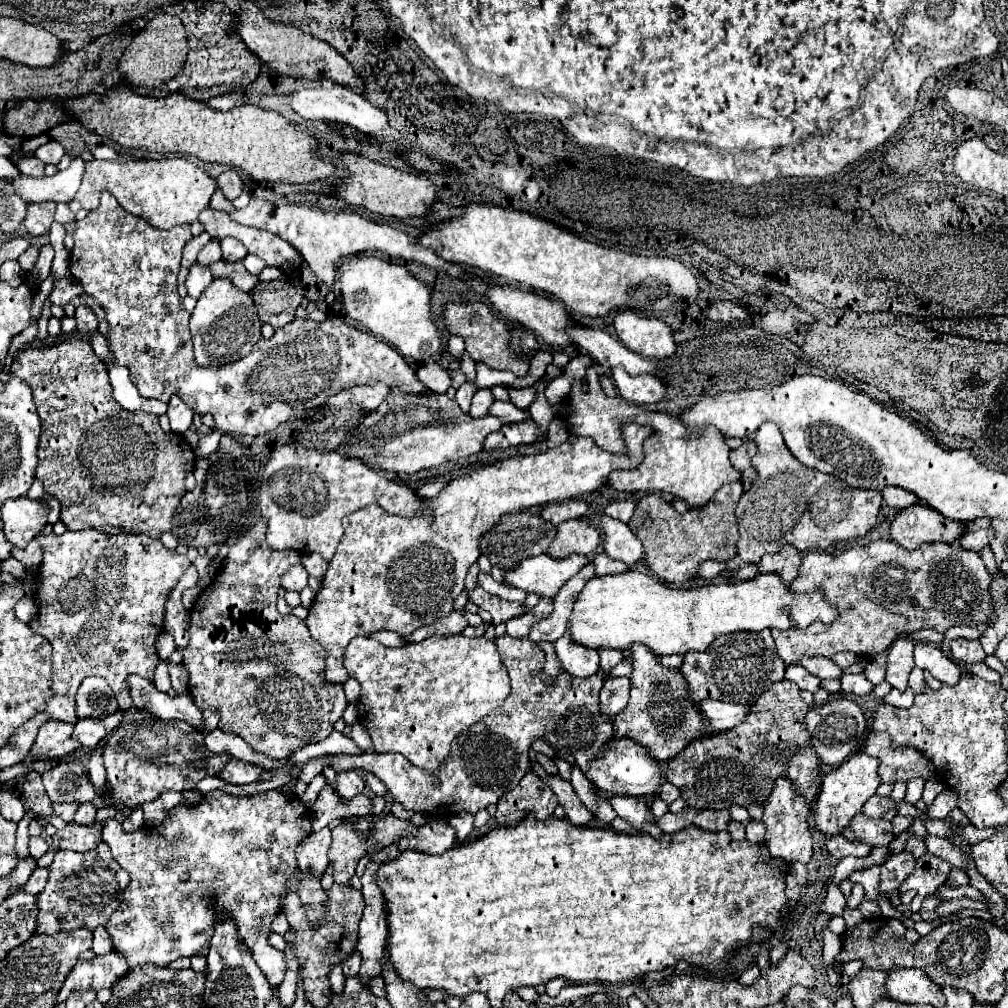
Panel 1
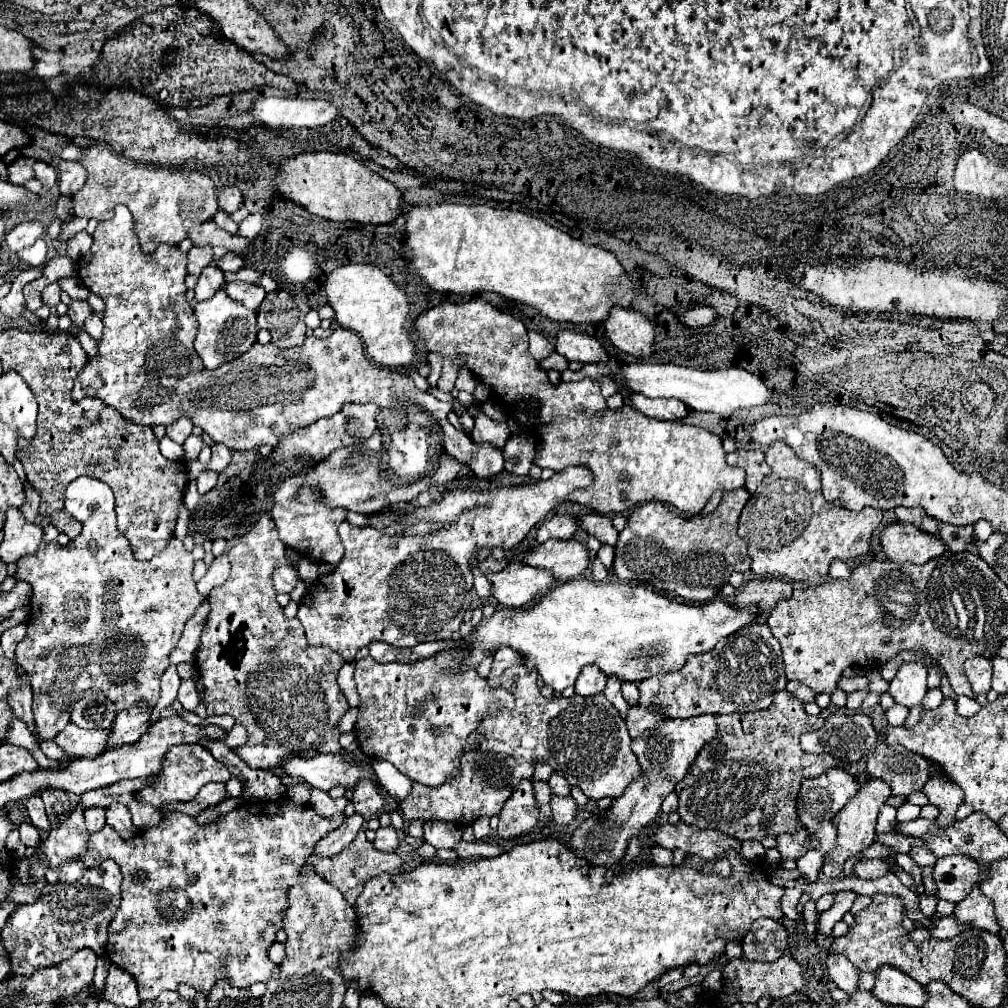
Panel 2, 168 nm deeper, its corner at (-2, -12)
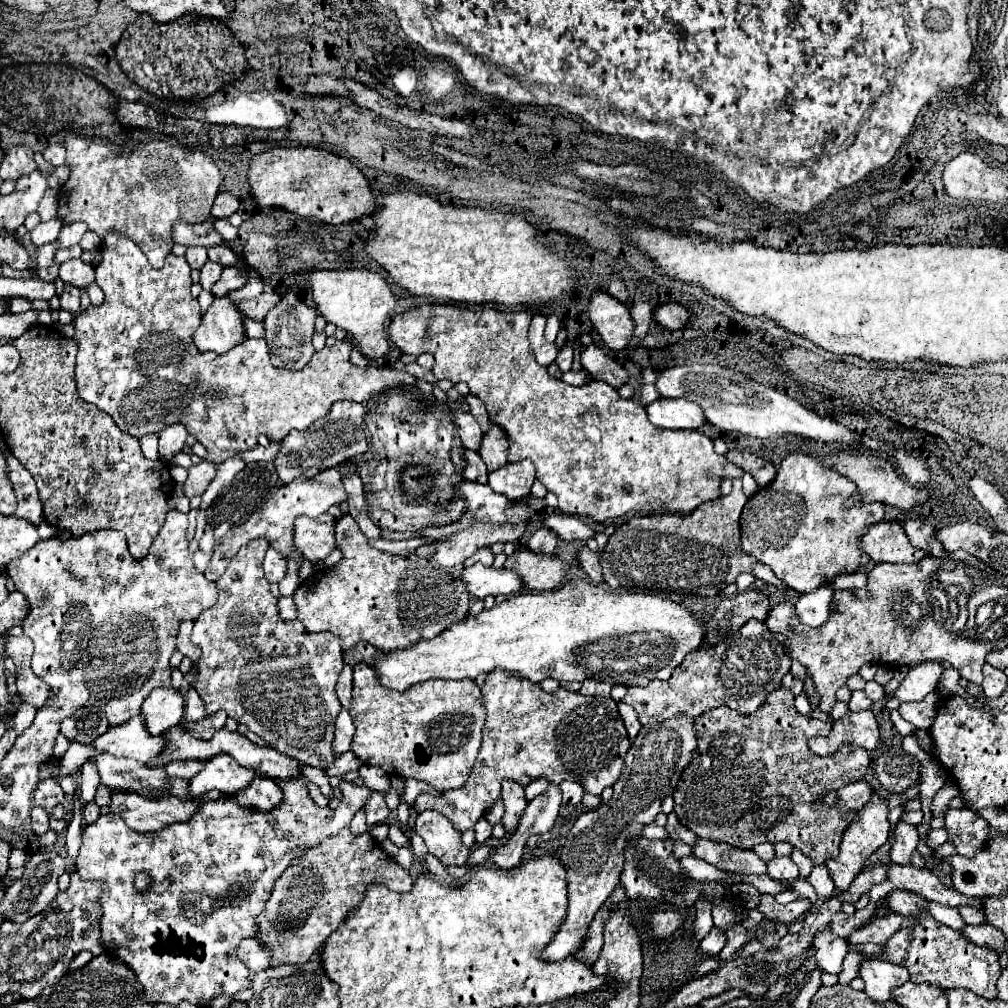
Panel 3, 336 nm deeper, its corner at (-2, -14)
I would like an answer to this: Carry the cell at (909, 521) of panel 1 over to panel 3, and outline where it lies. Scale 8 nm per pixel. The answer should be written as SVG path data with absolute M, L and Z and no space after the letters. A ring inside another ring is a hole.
M877 522L863 534L861 544L875 562L919 562L927 556L923 550L911 546L899 522Z

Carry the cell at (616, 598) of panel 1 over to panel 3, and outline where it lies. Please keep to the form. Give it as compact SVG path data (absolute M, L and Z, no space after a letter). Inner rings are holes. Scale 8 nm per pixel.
M581 578L577 580L571 580L567 582L561 590L551 590L551 592L521 592L517 596L511 596L507 598L505 602L501 604L495 604L491 610L483 610L481 614L477 616L465 616L461 618L459 622L451 624L447 630L443 630L439 636L431 638L431 640L419 640L415 646L409 646L409 650L391 650L391 652L377 652L375 660L373 660L373 668L377 672L377 678L379 678L379 684L387 686L387 688L393 688L397 692L405 692L409 690L413 684L417 682L425 682L425 680L435 680L435 678L443 678L443 680L463 680L463 678L469 678L469 680L475 680L477 674L481 672L493 672L495 668L503 668L505 672L517 676L517 678L527 678L529 682L535 682L539 684L541 680L545 678L555 678L559 682L567 682L567 680L577 680L577 682L583 682L585 678L599 678L601 682L609 682L609 684L623 684L623 686L647 686L651 680L667 680L671 670L677 668L683 658L697 650L701 646L701 640L703 640L703 622L699 622L699 618L695 614L691 614L685 606L679 606L677 602L673 600L663 600L655 594L645 594L645 592L637 592L637 594L629 594L629 592L607 592L599 586L593 586Z

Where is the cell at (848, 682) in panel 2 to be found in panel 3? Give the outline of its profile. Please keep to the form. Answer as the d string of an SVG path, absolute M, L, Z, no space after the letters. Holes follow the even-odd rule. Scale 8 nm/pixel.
M867 682L867 686L865 686L865 692L867 692L867 696L871 698L871 700L883 700L885 696L887 696L887 692L885 692L885 688L883 686L879 686L877 682Z

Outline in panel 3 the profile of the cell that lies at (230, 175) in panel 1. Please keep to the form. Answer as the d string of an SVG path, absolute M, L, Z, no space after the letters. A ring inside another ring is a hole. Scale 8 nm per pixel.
M221 192L217 198L215 198L215 204L211 208L211 218L229 218L231 214L235 214L239 208L239 200L231 194L225 194Z

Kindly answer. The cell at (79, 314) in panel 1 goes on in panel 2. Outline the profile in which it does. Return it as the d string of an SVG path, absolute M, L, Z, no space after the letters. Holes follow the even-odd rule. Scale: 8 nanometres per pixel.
M73 300L71 306L69 306L69 318L73 320L73 326L77 328L83 328L85 326L85 320L93 314L91 306L87 302L81 302L81 300Z

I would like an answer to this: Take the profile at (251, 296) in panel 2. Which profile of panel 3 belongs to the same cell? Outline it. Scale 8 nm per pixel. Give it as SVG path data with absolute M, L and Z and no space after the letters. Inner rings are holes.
M263 292L263 294L259 294L257 298L253 298L253 300L245 300L245 302L239 302L237 304L237 308L239 308L239 312L243 314L243 316L247 316L247 318L253 318L253 320L263 320L265 316L267 316L267 312L271 310L271 306L275 306L277 302L279 302L279 294L275 294L275 292Z

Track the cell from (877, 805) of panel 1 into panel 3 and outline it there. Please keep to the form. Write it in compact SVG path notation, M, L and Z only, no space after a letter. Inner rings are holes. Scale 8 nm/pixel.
M969 808L947 810L945 828L949 832L949 840L955 842L957 854L967 858L971 858L987 842L989 834L987 820Z

